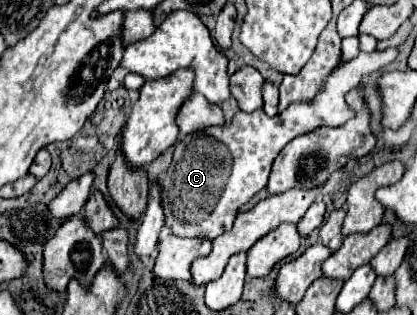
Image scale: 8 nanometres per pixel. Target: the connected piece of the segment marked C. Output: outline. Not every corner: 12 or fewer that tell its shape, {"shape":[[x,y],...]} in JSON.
{"shape":[[396,47],[360,53],[314,103],[238,111],[176,143],[166,225],[214,239],[296,135],[346,123],[346,91]]}

